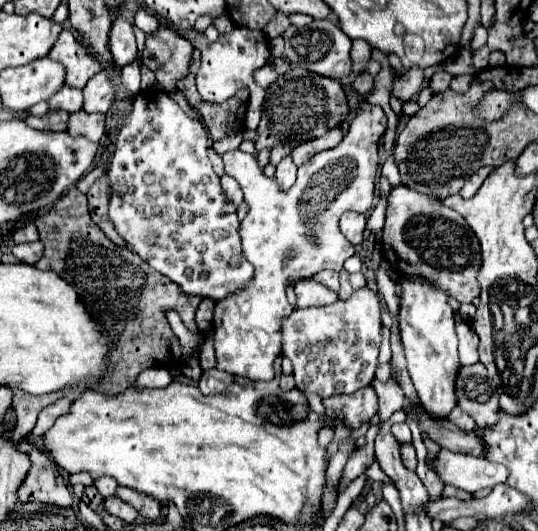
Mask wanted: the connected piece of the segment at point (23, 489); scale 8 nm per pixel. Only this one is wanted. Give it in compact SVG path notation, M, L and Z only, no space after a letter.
M23 438L17 446L31 458L31 470L19 486L19 500L23 502L53 502L57 506L71 506L73 494L65 484L61 468L33 442Z

